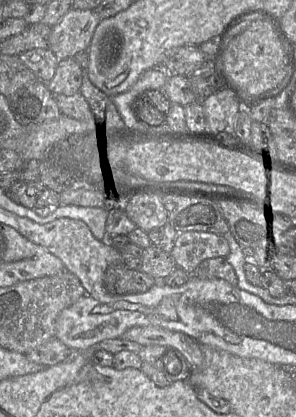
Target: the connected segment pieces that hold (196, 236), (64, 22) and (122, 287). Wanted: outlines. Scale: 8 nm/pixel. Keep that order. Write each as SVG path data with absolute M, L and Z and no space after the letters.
M189 231L179 234L170 254L178 267L192 275L204 260L227 257L229 252L224 235Z
M71 8L52 27L49 49L58 60L87 51L94 31L102 19L94 10Z
M123 262L110 264L104 273L104 287L111 295L143 293L157 280L143 271L128 268Z

